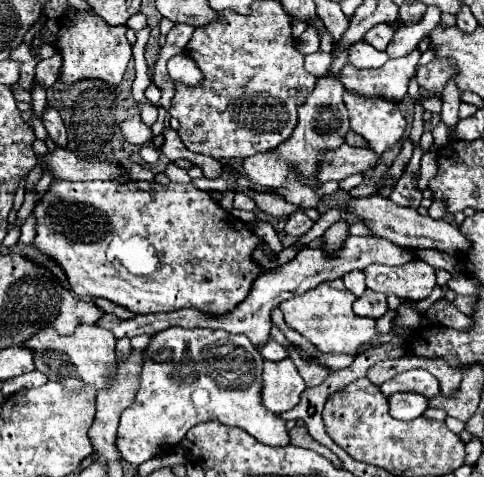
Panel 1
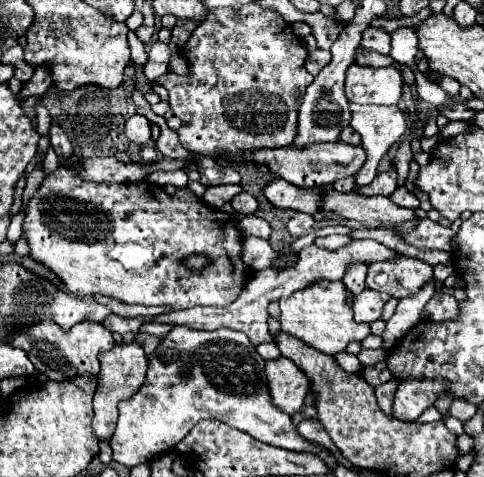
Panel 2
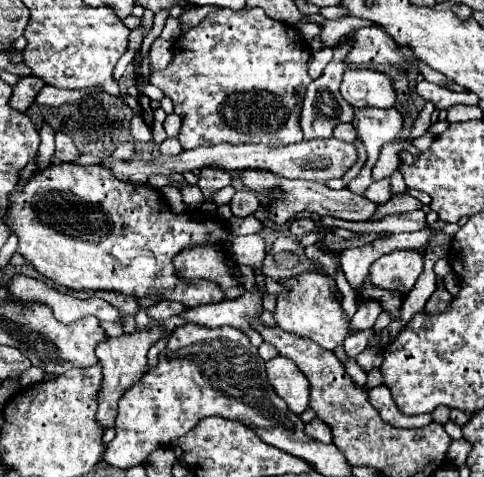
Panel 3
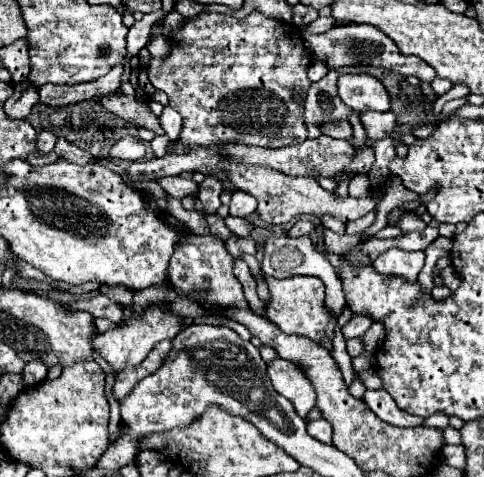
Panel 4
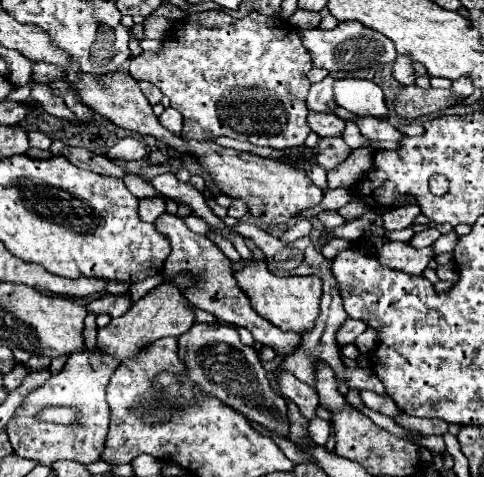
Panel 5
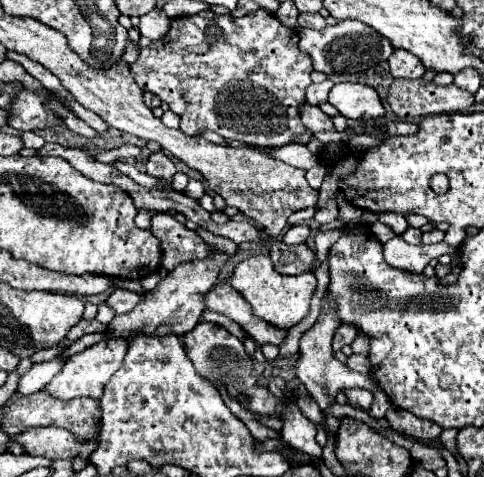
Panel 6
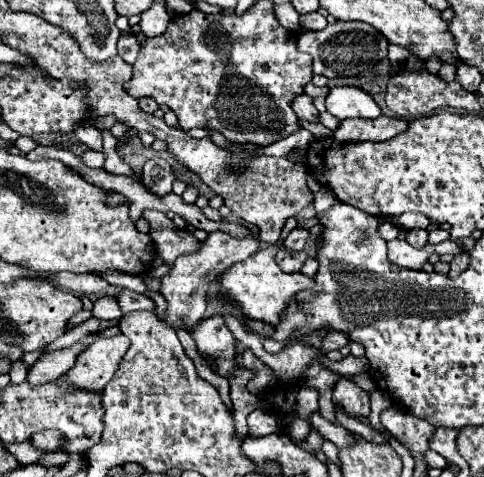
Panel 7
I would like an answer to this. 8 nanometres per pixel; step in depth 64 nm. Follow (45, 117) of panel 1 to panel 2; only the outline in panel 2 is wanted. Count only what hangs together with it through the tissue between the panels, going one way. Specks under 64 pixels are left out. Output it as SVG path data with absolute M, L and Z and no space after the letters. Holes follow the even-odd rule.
M52 120L52 126L50 126L50 144L54 146L58 156L72 156L72 144L56 120Z

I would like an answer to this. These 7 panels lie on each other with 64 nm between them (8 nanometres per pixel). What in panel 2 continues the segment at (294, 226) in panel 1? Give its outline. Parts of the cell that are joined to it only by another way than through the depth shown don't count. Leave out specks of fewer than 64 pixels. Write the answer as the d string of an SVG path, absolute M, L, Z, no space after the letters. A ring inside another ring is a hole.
M294 212L294 216L290 218L286 228L294 238L306 236L314 228L314 218L310 214L304 214L304 212Z

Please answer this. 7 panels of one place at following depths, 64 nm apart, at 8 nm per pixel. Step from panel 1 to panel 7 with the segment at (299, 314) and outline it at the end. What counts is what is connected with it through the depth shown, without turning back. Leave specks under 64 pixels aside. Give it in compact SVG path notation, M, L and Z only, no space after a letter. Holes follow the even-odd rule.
M270 246L266 250L258 250L256 254L252 254L248 260L238 262L234 266L230 266L228 270L224 270L224 274L220 276L220 284L222 290L230 292L232 300L242 308L242 312L248 318L254 320L262 320L268 324L280 324L280 316L284 312L284 308L292 306L296 296L300 292L312 290L316 286L316 280L312 276L306 276L302 272L294 272L294 274L284 274L274 256L276 256L276 248L278 246Z

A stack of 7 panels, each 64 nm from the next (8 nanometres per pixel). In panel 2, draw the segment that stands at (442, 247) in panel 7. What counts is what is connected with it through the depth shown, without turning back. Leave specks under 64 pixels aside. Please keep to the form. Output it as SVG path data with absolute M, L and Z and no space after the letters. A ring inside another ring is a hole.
M400 256L396 262L370 264L366 284L376 292L404 298L420 292L430 280L434 280L432 266L418 258Z

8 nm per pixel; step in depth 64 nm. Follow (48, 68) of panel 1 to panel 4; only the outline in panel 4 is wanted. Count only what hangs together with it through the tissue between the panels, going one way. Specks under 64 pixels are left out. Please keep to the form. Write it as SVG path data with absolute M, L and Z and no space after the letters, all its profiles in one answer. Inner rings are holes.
M30 80L14 84L14 94L4 102L4 110L10 118L26 118L32 106L38 102L38 88Z

